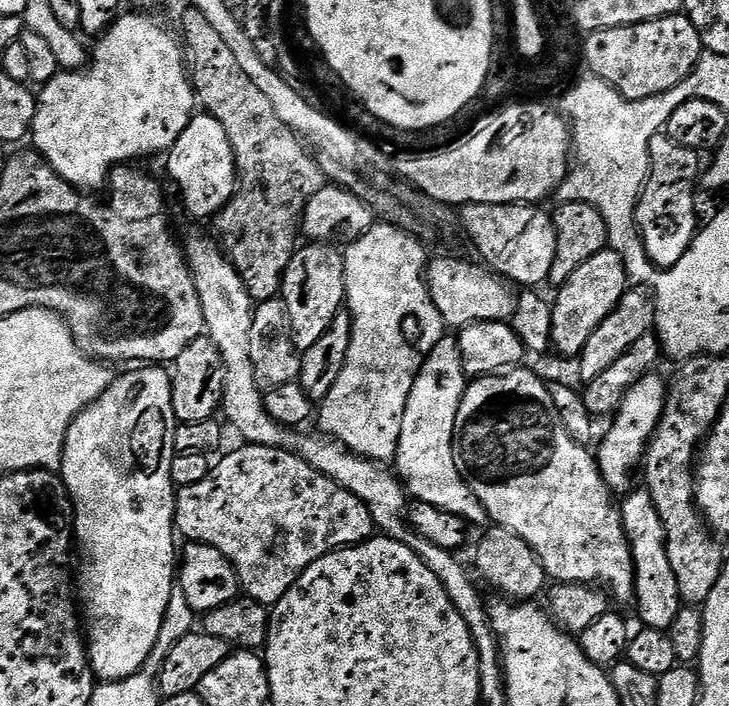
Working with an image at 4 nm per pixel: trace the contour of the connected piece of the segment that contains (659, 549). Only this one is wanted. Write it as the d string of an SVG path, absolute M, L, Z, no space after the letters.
M640 486L638 490L629 491L619 501L618 511L624 533L630 546L634 578L636 579L636 595L634 605L640 615L640 624L645 628L666 630L678 618L682 607L678 578L674 578L674 570L670 567L670 554L666 554L666 530L662 526L662 518L658 518L658 510L650 498L647 488Z

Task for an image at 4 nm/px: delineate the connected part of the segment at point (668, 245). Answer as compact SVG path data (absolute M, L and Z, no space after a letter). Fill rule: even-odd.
M664 132L650 140L650 152L648 180L640 190L636 221L648 256L656 267L672 268L684 257L698 231L696 190L702 172L701 157L697 151L669 139Z

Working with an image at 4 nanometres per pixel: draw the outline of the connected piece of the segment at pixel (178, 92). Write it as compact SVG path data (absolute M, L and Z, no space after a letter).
M136 14L140 16L124 16L113 19L110 27L103 33L102 38L93 47L90 52L90 59L83 70L61 70L49 84L43 85L39 89L38 99L36 101L36 113L30 133L31 147L44 157L52 169L61 176L65 182L71 184L77 190L96 190L92 188L103 189L113 168L127 165L129 162L136 162L139 156L152 156L155 152L160 154L167 153L172 143L186 130L186 126L192 121L194 109L198 101L190 79L189 69L186 67L186 53L182 47L181 41L175 35L171 36L158 21L152 17L152 14Z

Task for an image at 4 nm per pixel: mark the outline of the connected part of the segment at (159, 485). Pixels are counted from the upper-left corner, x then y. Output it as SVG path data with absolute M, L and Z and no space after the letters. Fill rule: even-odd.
M136 366L133 372L124 372L113 379L112 384L93 404L83 408L74 418L70 430L66 434L64 453L60 459L59 475L62 477L68 497L72 499L74 513L74 540L78 545L78 571L74 576L74 588L78 593L78 608L82 613L82 628L86 633L88 665L92 668L93 677L97 681L121 680L130 678L130 674L141 671L144 663L154 650L154 642L158 642L158 630L162 630L162 622L166 614L166 606L170 606L174 581L178 576L178 544L176 548L176 493L177 489L170 478L170 462L176 455L174 434L178 423L172 405L172 377L160 366Z

